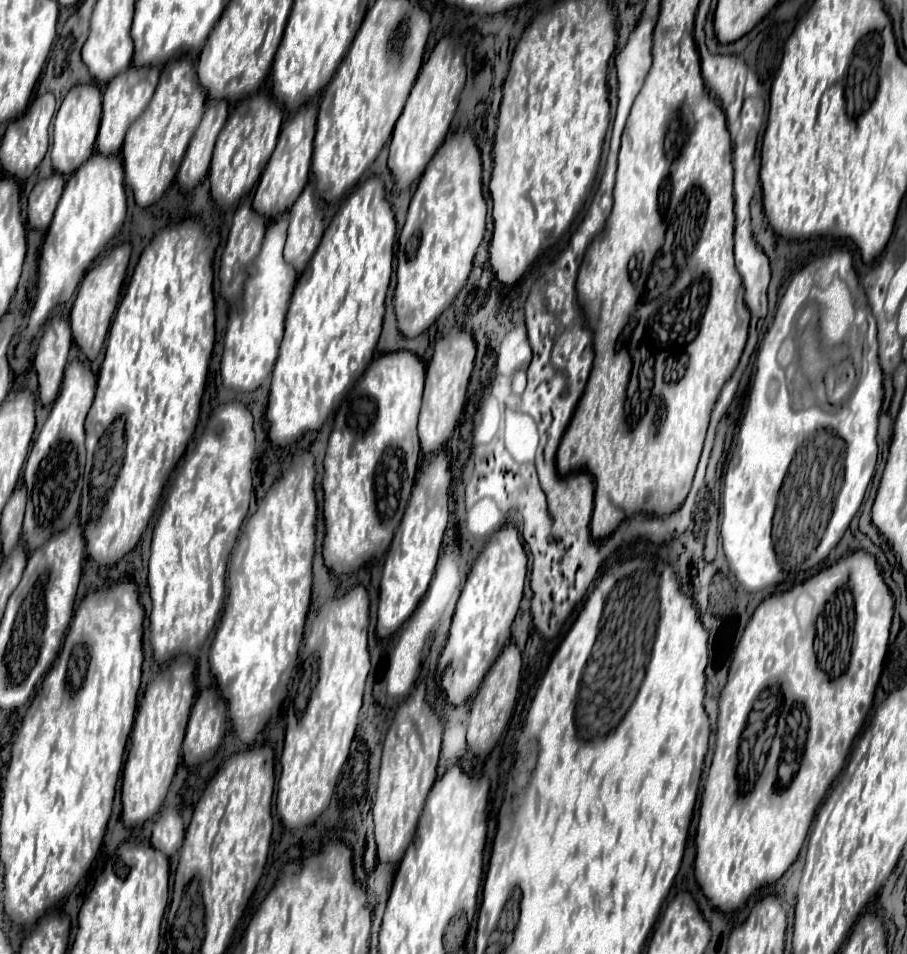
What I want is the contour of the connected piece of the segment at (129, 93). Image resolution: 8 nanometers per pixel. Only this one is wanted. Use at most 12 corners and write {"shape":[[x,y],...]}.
{"shape":[[161,70],[115,76],[103,94],[97,150],[119,154],[143,114]]}

